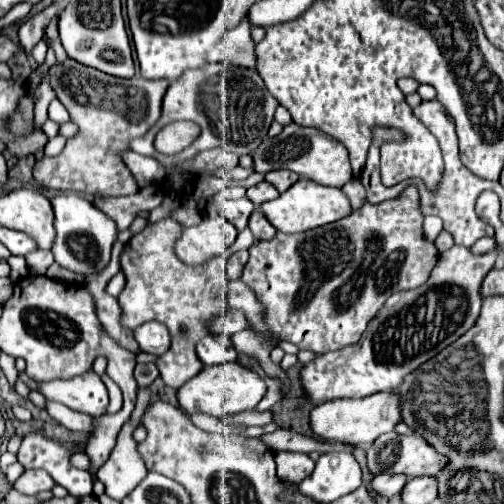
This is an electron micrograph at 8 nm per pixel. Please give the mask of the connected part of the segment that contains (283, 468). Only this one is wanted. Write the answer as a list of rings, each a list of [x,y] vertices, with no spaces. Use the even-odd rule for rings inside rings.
[[[276,452],[274,460],[276,460],[276,466],[278,466],[278,478],[292,480],[296,484],[300,484],[314,470],[314,462],[308,454]]]

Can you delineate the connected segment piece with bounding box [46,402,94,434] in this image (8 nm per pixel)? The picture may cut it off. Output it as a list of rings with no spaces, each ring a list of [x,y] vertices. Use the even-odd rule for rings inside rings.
[[[48,402],[46,406],[46,412],[62,426],[66,426],[68,430],[72,432],[94,432],[94,416],[88,416],[88,414],[82,414],[82,412],[74,412],[58,402]]]

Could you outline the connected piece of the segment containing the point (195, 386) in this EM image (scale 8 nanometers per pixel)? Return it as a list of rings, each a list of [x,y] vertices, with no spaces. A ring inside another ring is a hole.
[[[228,362],[220,366],[204,366],[200,374],[196,374],[192,380],[188,380],[182,386],[182,390],[178,390],[178,402],[182,410],[188,414],[204,412],[204,414],[224,418],[228,414],[254,410],[266,392],[268,392],[268,386],[264,378],[260,378],[254,370],[238,362]]]

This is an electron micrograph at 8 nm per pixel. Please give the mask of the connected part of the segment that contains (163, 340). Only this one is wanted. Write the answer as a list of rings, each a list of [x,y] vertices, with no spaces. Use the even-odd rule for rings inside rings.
[[[146,322],[134,330],[134,338],[140,344],[142,352],[162,356],[170,348],[170,332],[164,324]]]

